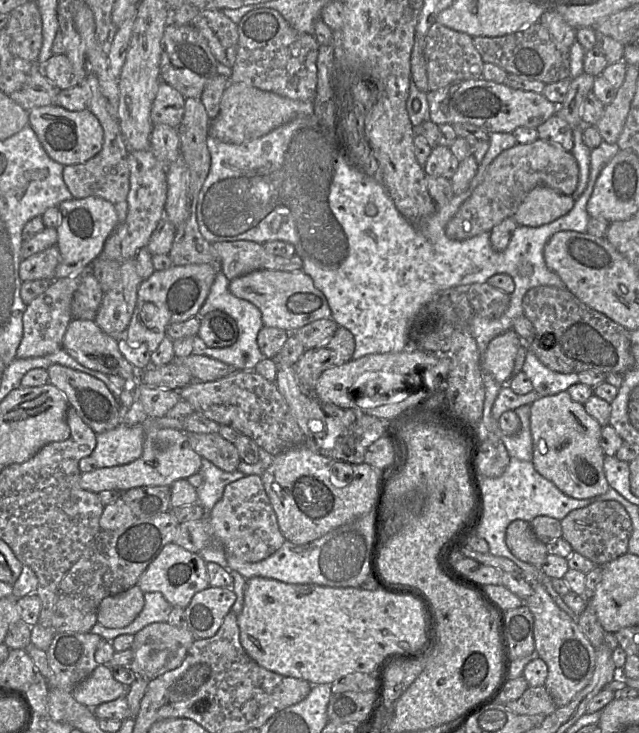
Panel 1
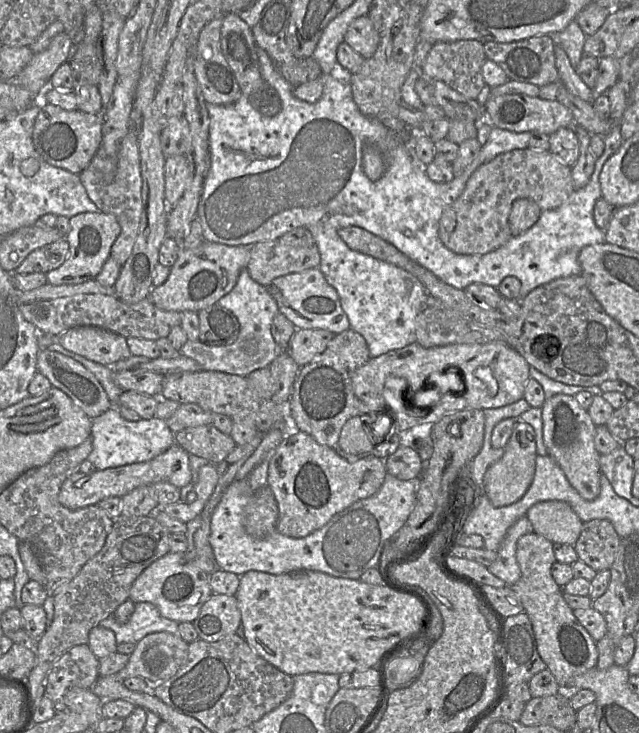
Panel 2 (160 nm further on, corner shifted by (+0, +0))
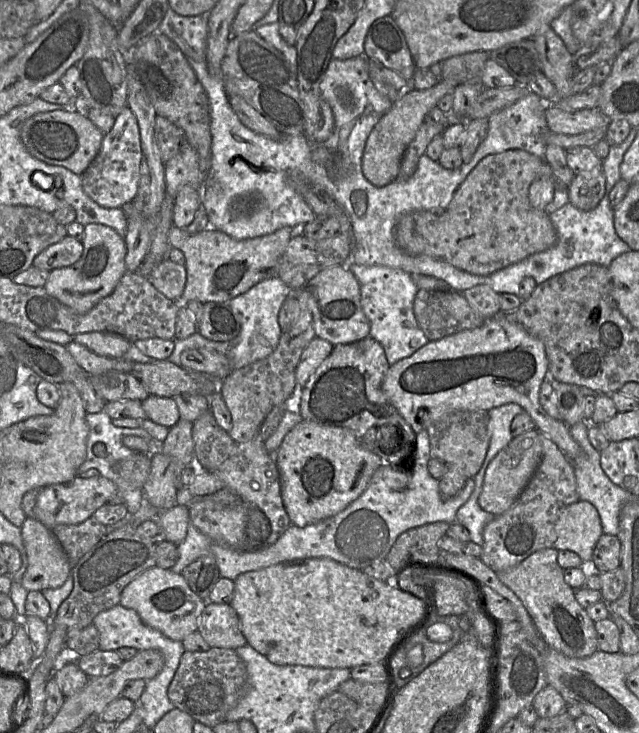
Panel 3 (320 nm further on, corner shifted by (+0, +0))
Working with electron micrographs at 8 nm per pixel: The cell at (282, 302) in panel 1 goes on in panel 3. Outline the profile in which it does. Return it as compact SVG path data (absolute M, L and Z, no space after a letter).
M345 265L333 266L315 275L308 283L308 306L313 315L316 336L334 346L359 341L370 336L370 322L361 305L360 284Z

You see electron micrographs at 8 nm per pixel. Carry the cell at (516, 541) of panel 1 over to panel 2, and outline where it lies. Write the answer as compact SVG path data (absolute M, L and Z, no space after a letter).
M532 532L519 538L516 559L521 577L511 586L518 594L535 634L537 650L559 686L567 687L570 680L596 667L598 650L596 642L579 623L573 609L563 597L563 588L552 577L551 567L556 562L554 544Z

